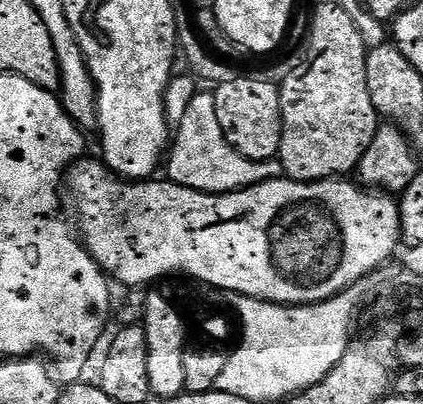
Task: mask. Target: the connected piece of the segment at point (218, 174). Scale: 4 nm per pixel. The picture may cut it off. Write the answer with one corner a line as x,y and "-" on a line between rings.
198,93
193,97
177,134
179,140
170,144
169,158
165,163
166,178
172,183
180,183
194,191
206,191
208,195
224,195
227,191
239,191
270,179
284,178
283,166
279,162
258,163
241,157
241,153
231,148
217,121
214,94

